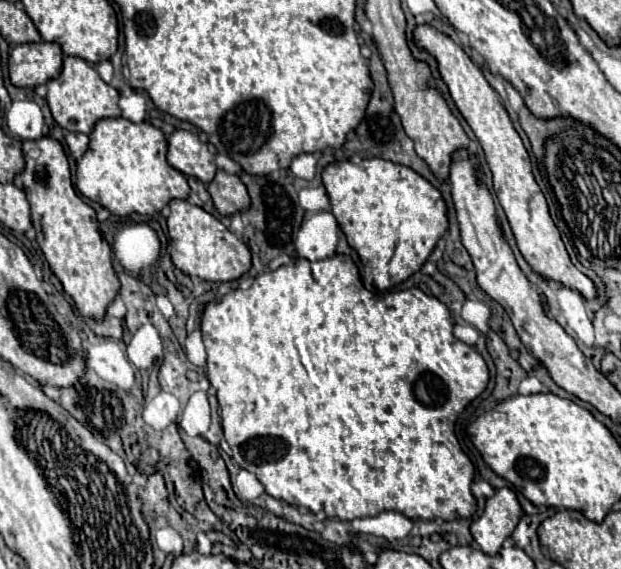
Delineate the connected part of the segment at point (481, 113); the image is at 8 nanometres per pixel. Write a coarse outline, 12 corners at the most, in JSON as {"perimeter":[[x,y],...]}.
{"perimeter":[[431,26],[437,58],[479,138],[523,258],[589,300],[499,94],[459,44]]}

